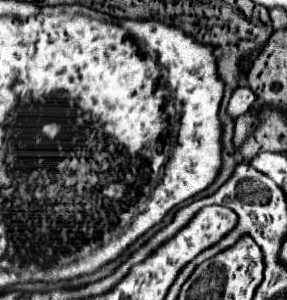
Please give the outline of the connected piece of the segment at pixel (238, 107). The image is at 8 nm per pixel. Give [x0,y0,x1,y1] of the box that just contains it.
[228,86,256,118]

